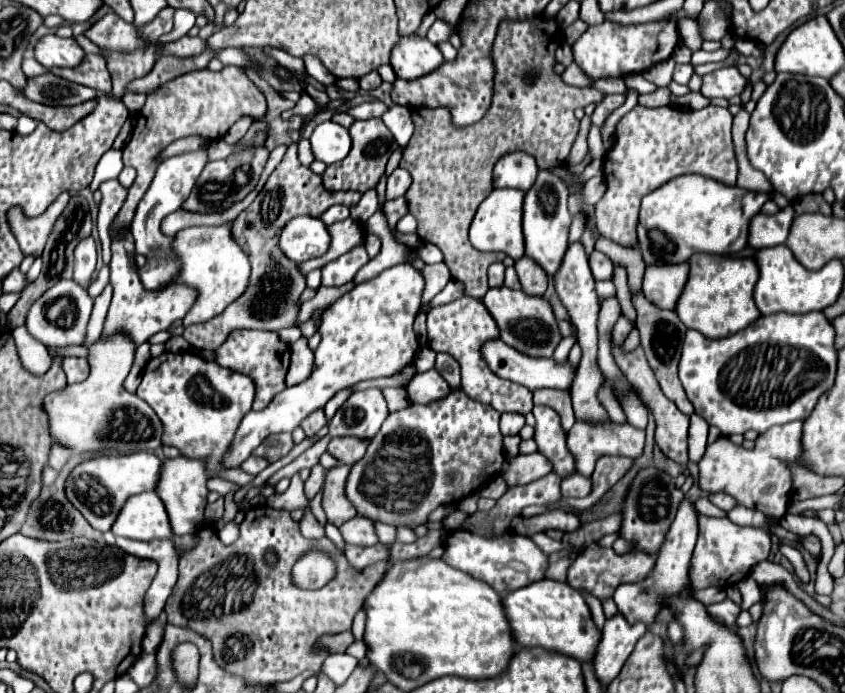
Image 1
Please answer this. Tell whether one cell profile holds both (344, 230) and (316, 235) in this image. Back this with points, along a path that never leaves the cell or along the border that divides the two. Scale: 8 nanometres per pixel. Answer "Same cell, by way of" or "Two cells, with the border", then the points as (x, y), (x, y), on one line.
Two cells, with the border (300, 264), (310, 261), (311, 259), (324, 257), (329, 252), (331, 244), (331, 234), (327, 229), (328, 226)

